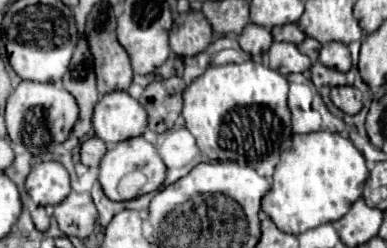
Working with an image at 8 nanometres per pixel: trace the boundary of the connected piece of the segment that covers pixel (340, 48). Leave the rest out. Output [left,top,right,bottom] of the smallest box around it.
[318,42,352,72]

